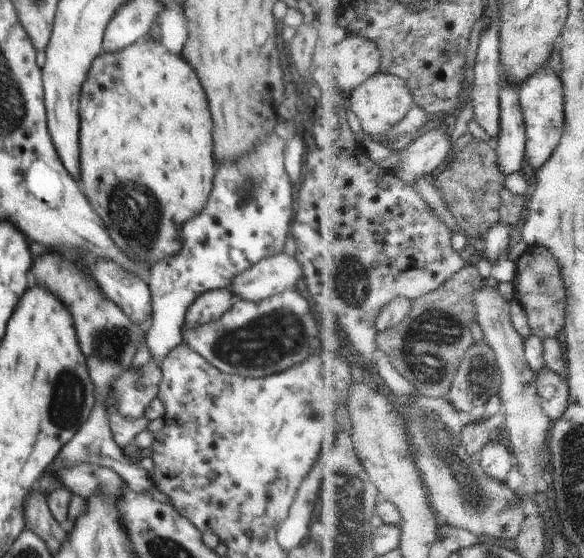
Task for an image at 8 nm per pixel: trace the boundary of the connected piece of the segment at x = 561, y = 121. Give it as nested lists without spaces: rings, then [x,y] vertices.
[[[548,65],[522,85],[521,105],[525,110],[527,124],[527,165],[533,168],[536,174],[546,166],[561,145],[567,123],[566,101],[564,80]]]

